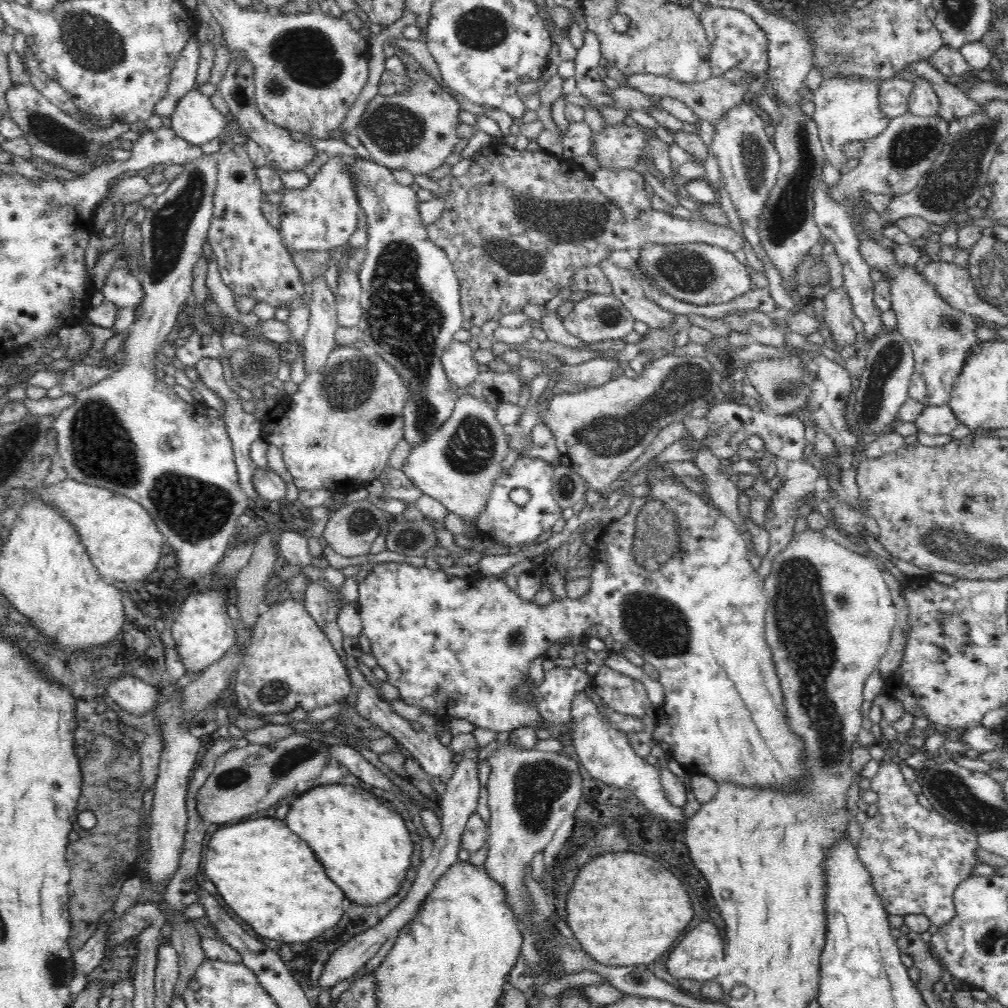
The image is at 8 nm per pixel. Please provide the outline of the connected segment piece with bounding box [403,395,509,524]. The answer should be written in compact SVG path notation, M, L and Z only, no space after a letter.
M463 395L458 397L452 416L412 446L403 472L423 494L432 496L462 520L469 519L475 524L477 516L485 510L498 476L504 472L502 466L509 451L508 439L492 407Z

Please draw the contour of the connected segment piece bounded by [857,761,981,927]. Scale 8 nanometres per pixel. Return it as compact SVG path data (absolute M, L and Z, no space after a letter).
M884 761L879 764L876 776L871 778L871 789L878 794L878 812L862 824L863 832L857 854L872 876L880 901L888 914L923 914L934 926L948 924L956 916L953 900L956 888L964 880L971 878L975 866L981 864L976 853L979 848L977 835L949 822L936 810L923 808L918 802L918 795L910 789L900 771L900 765L896 762Z

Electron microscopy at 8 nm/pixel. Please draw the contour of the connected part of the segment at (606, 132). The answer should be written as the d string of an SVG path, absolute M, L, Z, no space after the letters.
M625 123L606 125L601 132L593 134L593 156L604 168L634 170L640 160L645 160L653 169L652 148L649 137L656 137L652 128L637 125L636 128Z

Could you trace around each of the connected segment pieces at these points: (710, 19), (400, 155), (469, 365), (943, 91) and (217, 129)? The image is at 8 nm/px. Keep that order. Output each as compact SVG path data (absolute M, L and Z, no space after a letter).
M704 7L698 13L698 17L709 42L712 77L729 74L732 68L738 68L740 72L744 70L745 76L750 76L752 79L766 76L769 68L768 35L750 15L740 9Z
M396 47L394 54L407 65L410 77L414 81L414 88L410 92L400 92L390 96L381 95L379 92L368 102L354 133L360 138L362 145L367 148L372 161L388 167L390 170L398 169L410 171L412 174L428 176L432 170L444 164L444 160L450 156L452 149L460 142L456 133L459 102L450 95L445 88L431 77L411 54Z
M454 340L444 356L442 356L444 371L452 384L459 388L468 388L478 378L479 364L474 359L474 352L467 343Z
M928 61L912 62L907 70L914 75L926 77L930 85L934 87L939 100L938 112L943 119L950 121L966 118L966 116L972 116L972 114L984 110L983 104L964 95L964 91L960 87L948 83L944 79L944 75L934 69Z
M198 89L187 92L179 101L171 116L172 131L179 138L186 140L189 144L201 146L219 138L228 124L227 115L222 115L210 101L210 97L204 95Z

